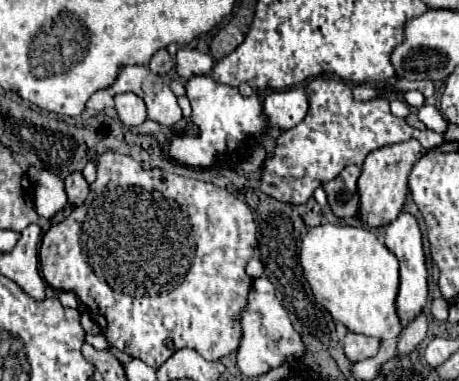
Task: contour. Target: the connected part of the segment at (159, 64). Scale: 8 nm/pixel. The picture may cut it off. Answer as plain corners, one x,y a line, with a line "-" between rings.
161,48
149,62
149,68
159,76
165,76
173,66
175,66
175,60
171,58
171,54
165,48

